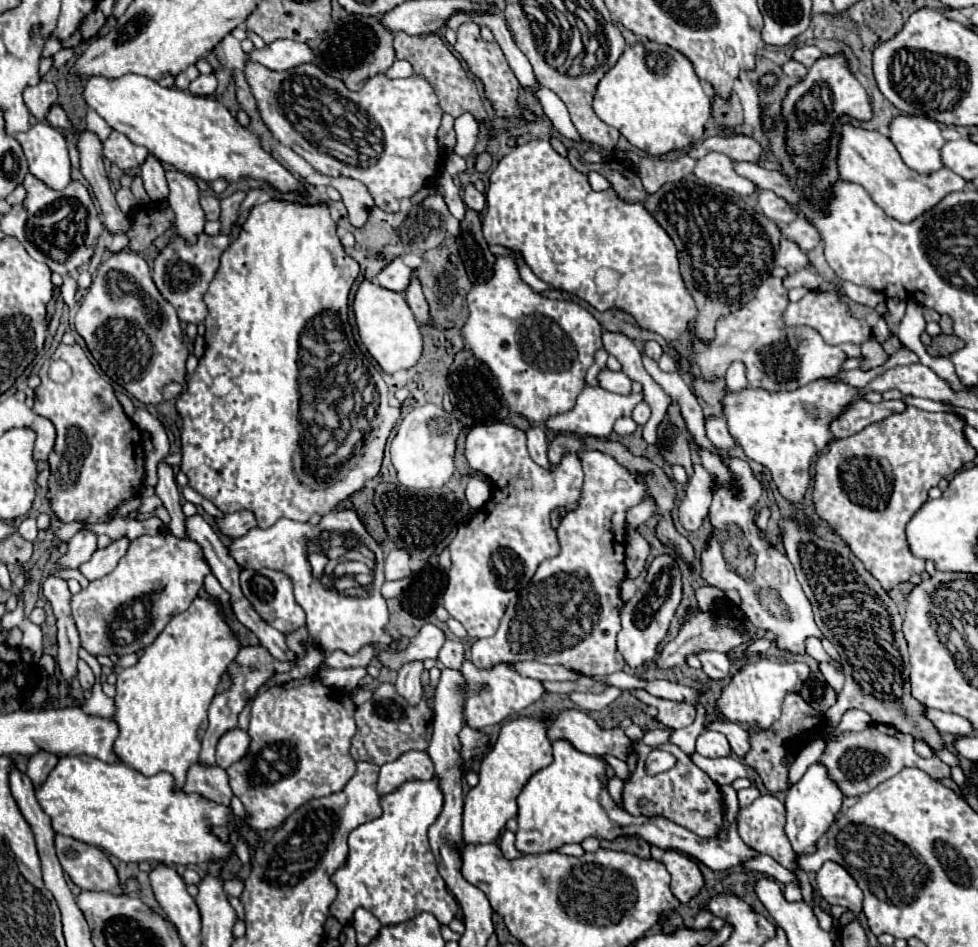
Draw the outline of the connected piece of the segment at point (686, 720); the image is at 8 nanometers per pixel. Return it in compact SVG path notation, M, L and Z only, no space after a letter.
M643 689L630 690L634 696L641 702L658 708L658 720L670 728L686 728L692 720L694 714L690 716L688 712L688 704L686 702L670 702L670 700L662 700L662 698L654 698L651 694Z

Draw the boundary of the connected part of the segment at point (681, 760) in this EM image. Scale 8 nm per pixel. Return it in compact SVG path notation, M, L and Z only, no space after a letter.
M636 744L634 752L638 754L638 766L630 778L630 782L624 784L624 808L632 816L648 816L650 812L656 812L658 816L664 816L666 820L684 826L692 830L694 834L702 838L716 838L720 824L722 824L722 794L720 788L710 780L708 774L704 774L676 744L660 744L660 750L668 750L676 756L676 766L668 772L660 774L646 774L646 758L652 752L650 746Z

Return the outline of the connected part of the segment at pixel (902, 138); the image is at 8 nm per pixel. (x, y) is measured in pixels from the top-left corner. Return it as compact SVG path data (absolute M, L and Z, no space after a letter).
M896 116L890 124L890 140L904 164L918 174L932 174L944 168L940 150L946 144L938 122L924 116Z

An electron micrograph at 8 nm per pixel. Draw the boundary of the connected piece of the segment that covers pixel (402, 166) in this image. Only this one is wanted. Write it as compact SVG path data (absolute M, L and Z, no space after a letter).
M246 64L244 74L256 98L260 116L272 136L300 154L320 174L334 178L350 176L366 184L378 208L398 212L404 198L412 198L430 178L438 174L442 154L436 142L436 130L440 126L442 108L432 84L426 78L414 74L390 80L384 74L378 74L370 78L362 90L350 92L340 80L326 76L314 64L300 64L286 72L272 72L260 64Z

